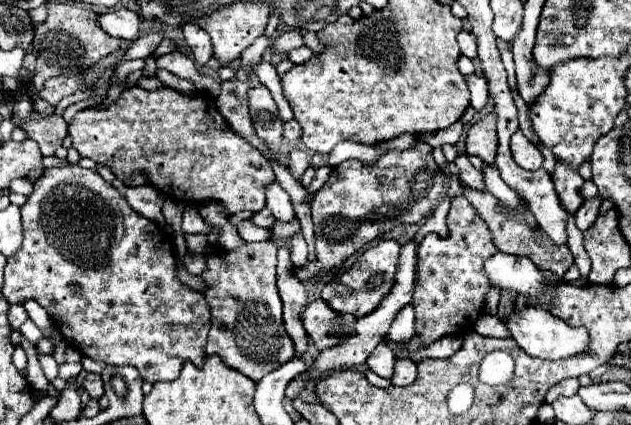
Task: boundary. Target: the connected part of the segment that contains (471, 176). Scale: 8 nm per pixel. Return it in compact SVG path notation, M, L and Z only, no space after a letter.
M464 153L458 155L454 163L456 163L458 169L460 169L460 175L458 175L458 177L460 177L460 183L462 183L462 185L472 187L472 189L482 189L482 187L484 187L482 171L478 171L478 169L468 161L468 157L466 157Z

